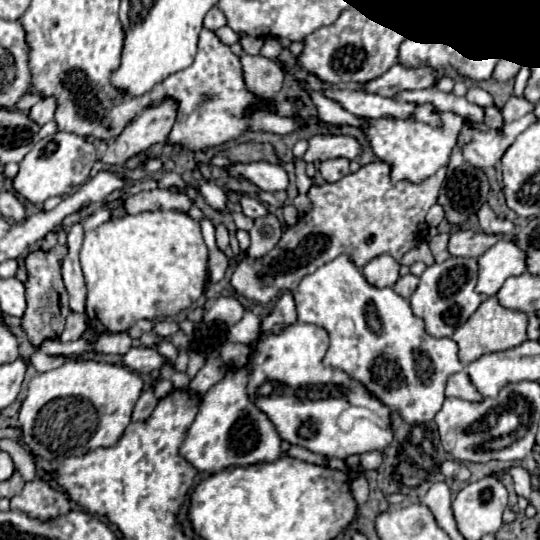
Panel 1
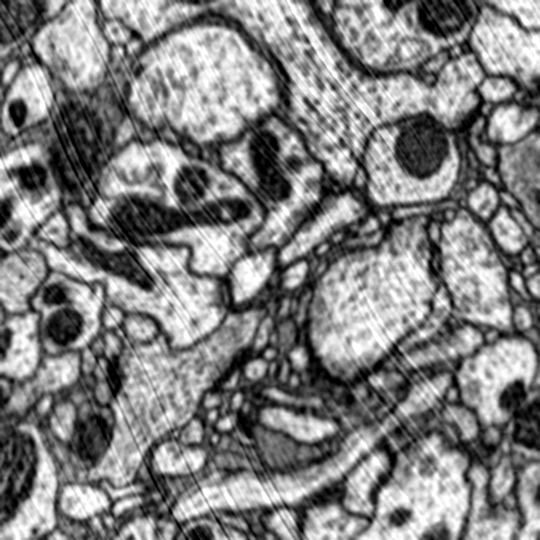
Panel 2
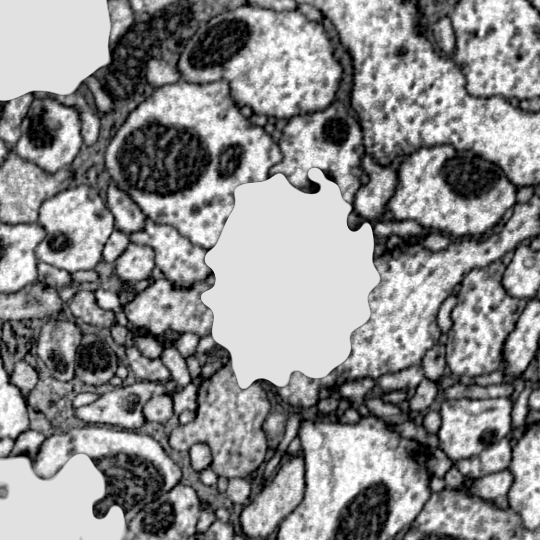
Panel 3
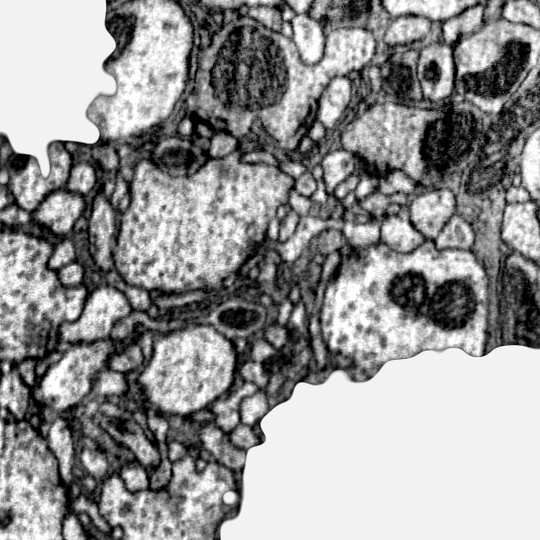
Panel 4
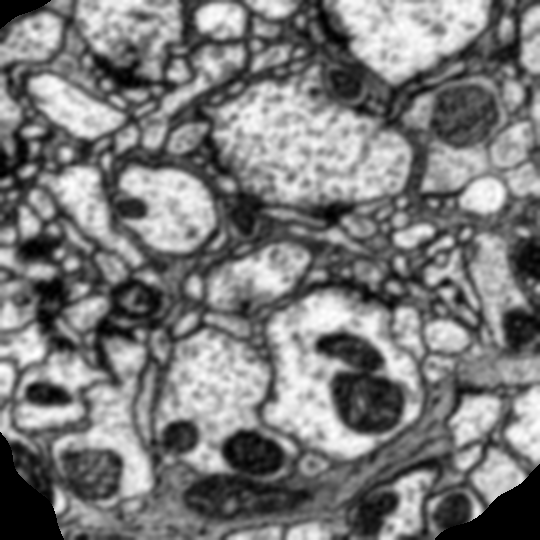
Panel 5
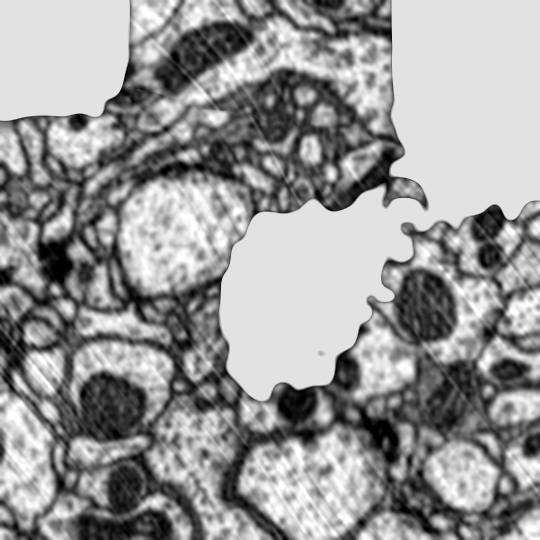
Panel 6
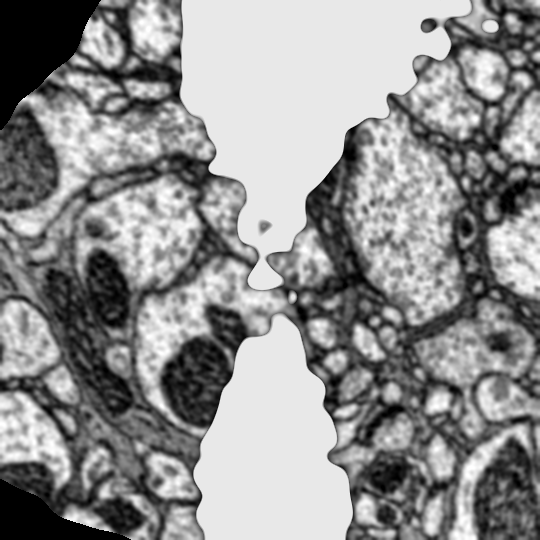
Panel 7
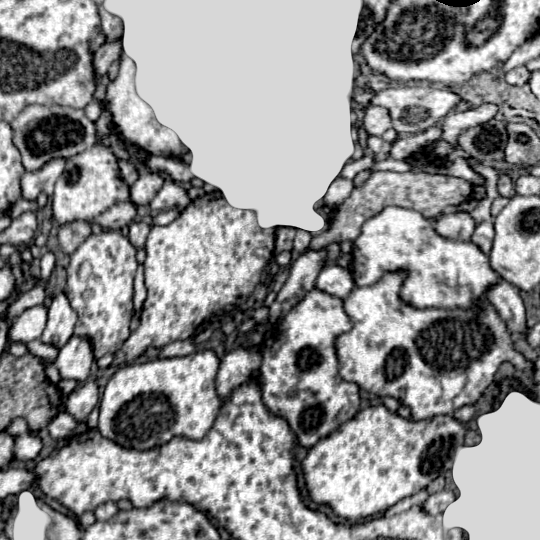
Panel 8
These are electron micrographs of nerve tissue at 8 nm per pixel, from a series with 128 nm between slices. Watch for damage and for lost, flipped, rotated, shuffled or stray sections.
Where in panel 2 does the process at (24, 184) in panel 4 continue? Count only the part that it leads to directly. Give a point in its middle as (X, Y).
(492, 381)

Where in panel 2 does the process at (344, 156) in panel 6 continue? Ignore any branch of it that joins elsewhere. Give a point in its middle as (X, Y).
(160, 389)

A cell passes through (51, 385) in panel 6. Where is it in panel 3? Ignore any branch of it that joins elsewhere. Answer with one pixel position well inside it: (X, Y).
(521, 279)

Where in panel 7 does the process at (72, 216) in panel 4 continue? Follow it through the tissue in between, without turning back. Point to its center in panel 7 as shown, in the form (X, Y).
(484, 70)

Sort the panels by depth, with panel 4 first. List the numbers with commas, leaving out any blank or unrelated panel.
4, 5, 7, 3, 8, 2, 1, 6

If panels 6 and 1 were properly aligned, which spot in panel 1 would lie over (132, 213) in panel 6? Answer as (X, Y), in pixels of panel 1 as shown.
(89, 247)

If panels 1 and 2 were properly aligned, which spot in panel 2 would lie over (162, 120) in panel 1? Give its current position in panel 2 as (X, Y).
(378, 471)

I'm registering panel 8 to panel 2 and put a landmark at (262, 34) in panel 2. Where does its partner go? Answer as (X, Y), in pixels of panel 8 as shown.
(303, 528)

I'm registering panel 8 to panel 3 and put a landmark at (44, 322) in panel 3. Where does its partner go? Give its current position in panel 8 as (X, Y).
(534, 153)

